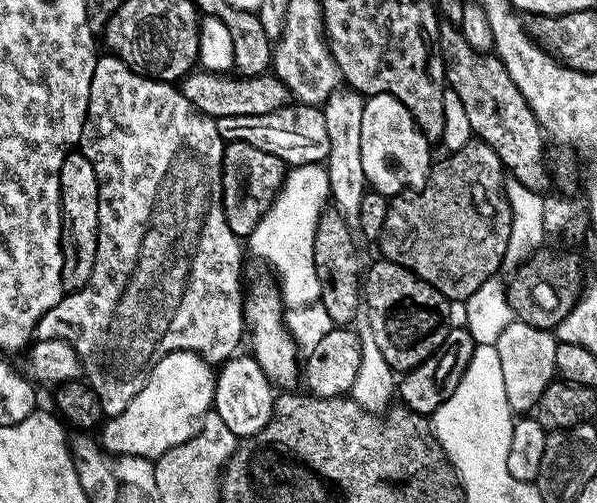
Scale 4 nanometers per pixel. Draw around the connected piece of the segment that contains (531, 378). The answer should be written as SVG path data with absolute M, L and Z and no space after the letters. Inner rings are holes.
M511 321L511 324L495 339L495 355L499 358L497 369L505 377L505 397L509 397L512 412L534 412L541 393L549 384L556 382L555 366L559 343L554 334L545 329L537 329L528 323Z

